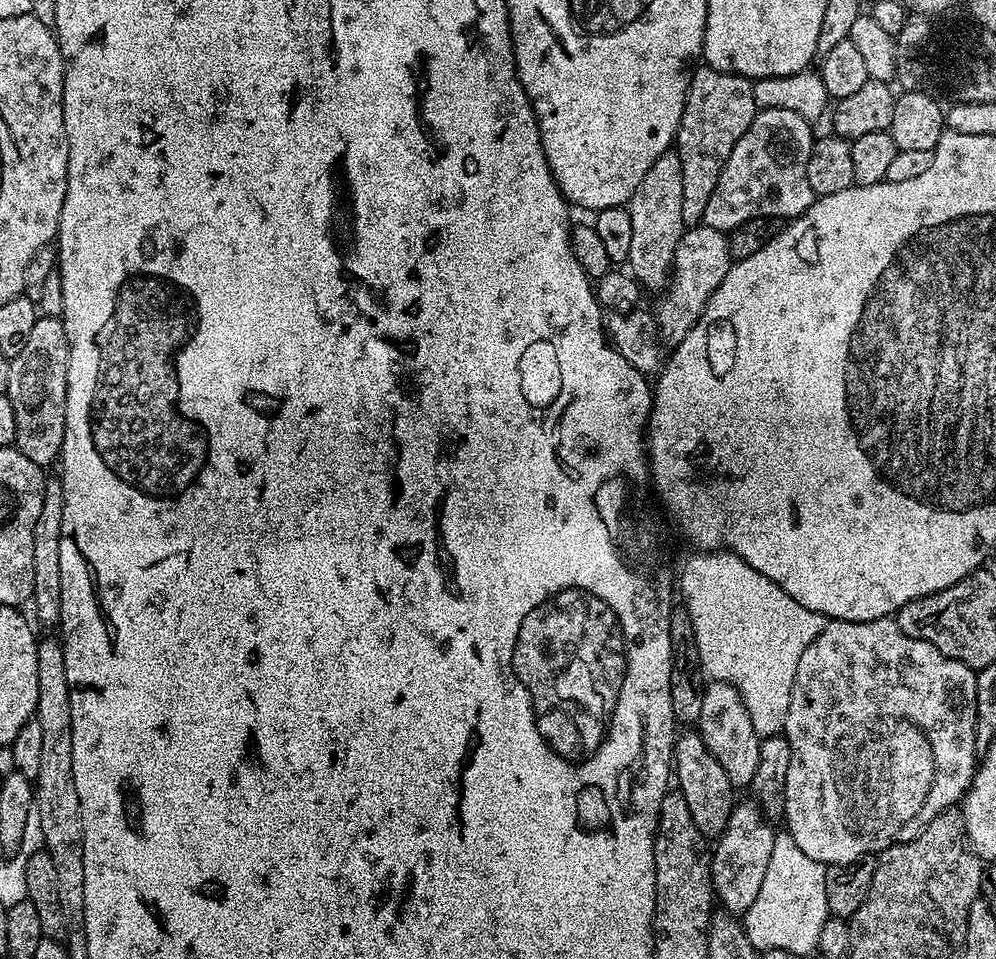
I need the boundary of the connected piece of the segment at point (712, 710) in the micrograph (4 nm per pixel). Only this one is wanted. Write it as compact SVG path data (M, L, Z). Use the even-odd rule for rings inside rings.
M718 680L705 687L698 731L710 754L722 762L722 770L726 770L726 778L730 778L733 789L747 789L758 770L762 738L754 730L754 722L750 722L750 714L734 686Z

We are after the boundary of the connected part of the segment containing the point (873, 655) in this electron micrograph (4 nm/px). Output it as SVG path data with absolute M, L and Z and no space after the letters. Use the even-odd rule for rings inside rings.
M885 618L870 622L828 620L822 634L806 646L798 661L798 674L794 674L794 690L790 710L784 723L784 737L790 742L790 770L786 770L783 823L798 842L798 847L814 862L822 865L849 864L869 854L879 854L890 846L910 842L940 812L959 805L972 784L972 775L978 767L976 747L976 672L954 658L946 658L938 646L902 634L895 619Z

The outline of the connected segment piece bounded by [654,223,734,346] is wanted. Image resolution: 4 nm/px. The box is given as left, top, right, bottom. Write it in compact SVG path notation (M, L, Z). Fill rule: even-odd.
M705 223L689 227L685 231L678 242L668 286L661 295L664 297L657 302L656 308L654 307L661 341L668 343L669 340L669 345L675 346L682 342L682 338L686 338L686 334L690 334L690 330L703 314L708 299L712 297L714 290L718 290L722 278L726 278L733 263L730 240L725 233L714 230Z

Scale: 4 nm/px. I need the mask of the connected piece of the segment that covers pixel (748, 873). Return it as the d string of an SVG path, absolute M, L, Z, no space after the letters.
M737 803L730 814L726 830L715 841L712 854L712 891L722 903L723 911L743 914L754 906L758 890L762 890L762 878L766 878L766 866L770 866L770 854L774 854L774 838L777 829L765 816L759 804Z

